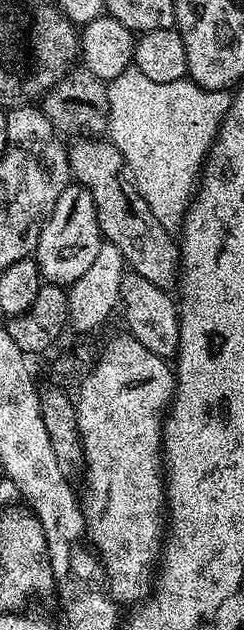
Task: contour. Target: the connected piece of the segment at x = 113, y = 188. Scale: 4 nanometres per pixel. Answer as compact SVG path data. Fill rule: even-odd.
M84 139L68 149L68 165L75 184L86 187L94 199L100 236L107 244L122 251L127 268L150 279L158 288L172 291L177 288L180 268L180 246L169 229L158 223L150 203L139 201L135 192L124 190L120 172L125 172L124 157L108 139ZM104 140L104 141L100 141ZM96 141L96 142L92 142Z

